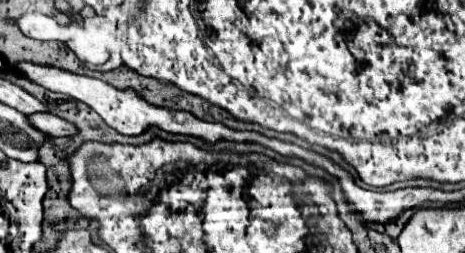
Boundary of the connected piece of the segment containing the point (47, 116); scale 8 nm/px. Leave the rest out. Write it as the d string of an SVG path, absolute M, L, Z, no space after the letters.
M35 113L35 115L29 115L29 121L51 137L73 137L79 131L73 123L69 123L67 119L61 119L53 113Z

